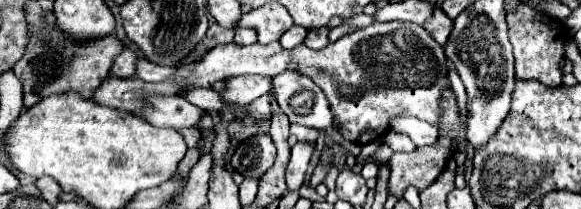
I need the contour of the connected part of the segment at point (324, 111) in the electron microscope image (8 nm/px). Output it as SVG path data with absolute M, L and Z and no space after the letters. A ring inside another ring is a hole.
M284 71L280 75L276 75L272 79L274 83L274 97L276 103L280 105L280 109L288 115L290 123L298 123L298 125L306 125L306 127L314 127L314 129L324 129L335 144L344 147L344 149L351 152L355 157L360 155L361 145L359 143L352 143L344 139L334 129L332 129L332 115L330 115L330 107L328 101L322 93L322 89L318 89L318 85L314 85L306 75L296 73L296 71Z

